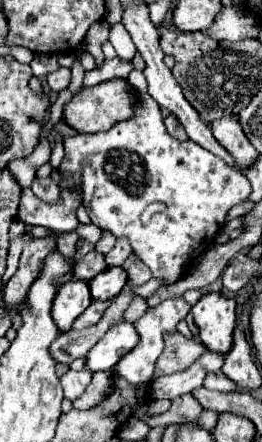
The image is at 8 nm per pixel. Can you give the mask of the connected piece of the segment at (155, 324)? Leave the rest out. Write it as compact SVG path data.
M174 296L174 298L168 298L168 300L160 302L156 308L148 310L144 316L140 316L140 318L134 322L140 340L138 340L138 344L136 344L124 358L120 358L120 360L116 362L114 372L116 372L120 378L124 378L126 382L134 384L134 386L152 380L154 364L156 364L158 356L160 356L162 350L164 350L164 336L176 332L176 324L186 318L186 314L190 312L190 308L192 308L192 306L190 306L182 296Z

